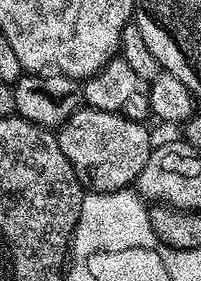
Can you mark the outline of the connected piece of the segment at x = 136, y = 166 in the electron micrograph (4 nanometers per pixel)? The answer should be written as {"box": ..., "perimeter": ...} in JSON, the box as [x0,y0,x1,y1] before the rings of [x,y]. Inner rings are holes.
{"box":[56,105,155,194],"perimeter":[[[82,105],[61,125],[56,136],[63,156],[71,160],[71,168],[75,168],[82,187],[94,194],[106,194],[132,187],[139,172],[143,172],[143,164],[147,164],[155,145],[154,139],[149,139],[147,127],[145,122],[127,120],[122,114]]]}

